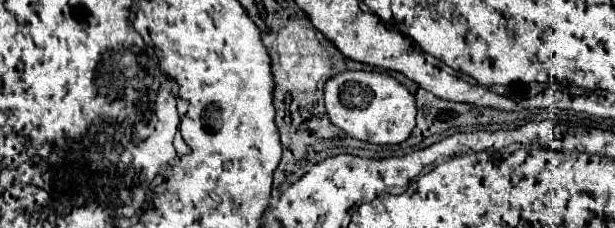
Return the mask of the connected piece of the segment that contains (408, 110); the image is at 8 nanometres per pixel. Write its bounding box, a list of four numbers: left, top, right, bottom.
[324,71,416,145]

